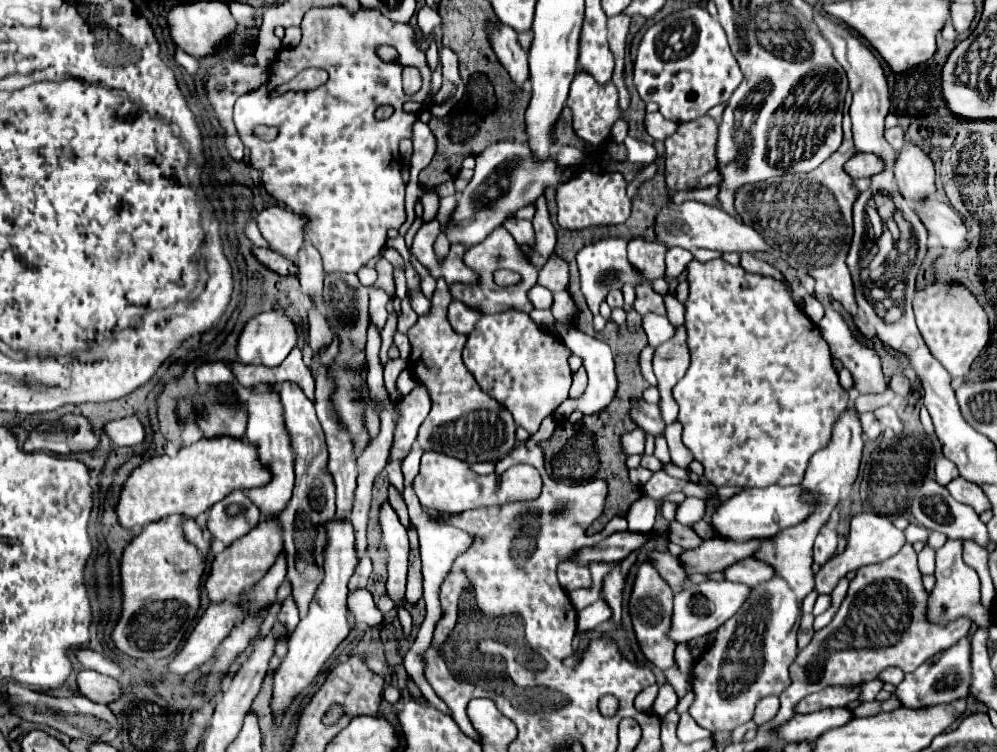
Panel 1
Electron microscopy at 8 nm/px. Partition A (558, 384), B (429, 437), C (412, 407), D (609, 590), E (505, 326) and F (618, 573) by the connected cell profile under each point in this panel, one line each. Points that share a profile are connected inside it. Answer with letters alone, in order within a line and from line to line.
A E
B
C
D F

